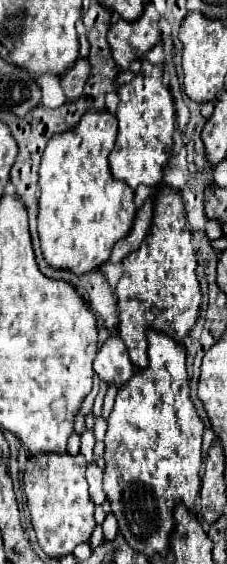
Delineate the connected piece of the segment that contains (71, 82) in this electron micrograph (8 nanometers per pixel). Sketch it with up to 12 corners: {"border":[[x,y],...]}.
{"border":[[79,58],[61,78],[67,100],[83,92],[89,60]]}

